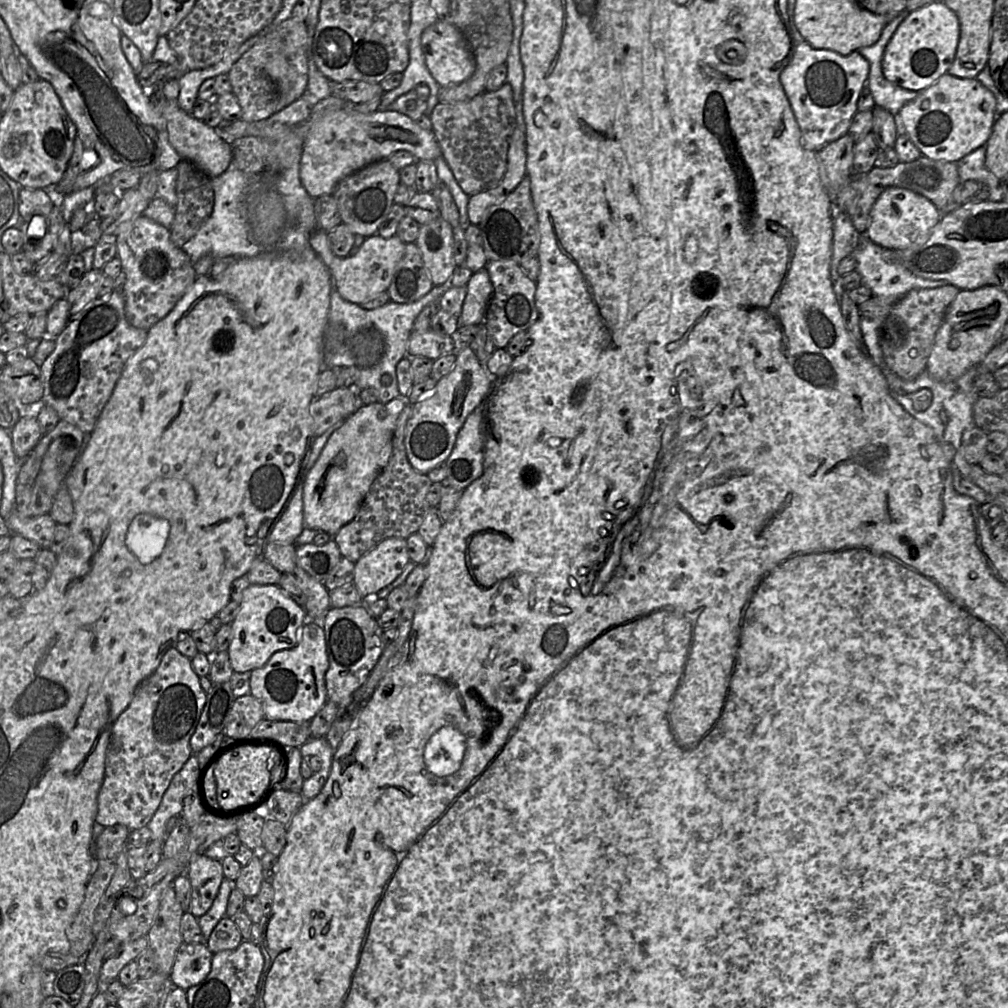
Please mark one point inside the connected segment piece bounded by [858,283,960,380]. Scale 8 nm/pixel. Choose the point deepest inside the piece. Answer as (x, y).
(906, 327)

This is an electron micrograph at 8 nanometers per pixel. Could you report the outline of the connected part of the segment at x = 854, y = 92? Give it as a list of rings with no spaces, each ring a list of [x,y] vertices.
[[[806,41],[796,44],[790,62],[780,74],[780,83],[807,149],[818,152],[848,134],[857,112],[859,95],[867,84],[869,70],[869,62],[858,51],[843,56],[831,50],[813,48]]]

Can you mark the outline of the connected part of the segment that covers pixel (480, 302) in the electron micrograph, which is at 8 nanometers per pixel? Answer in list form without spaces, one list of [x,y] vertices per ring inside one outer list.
[[[484,268],[473,273],[466,286],[467,295],[459,317],[459,325],[482,324],[494,291],[488,271]]]

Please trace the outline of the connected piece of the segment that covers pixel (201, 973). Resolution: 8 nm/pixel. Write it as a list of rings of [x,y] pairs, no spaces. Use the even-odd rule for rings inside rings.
[[[183,942],[169,975],[174,986],[187,990],[202,982],[211,970],[213,955],[205,943]]]

